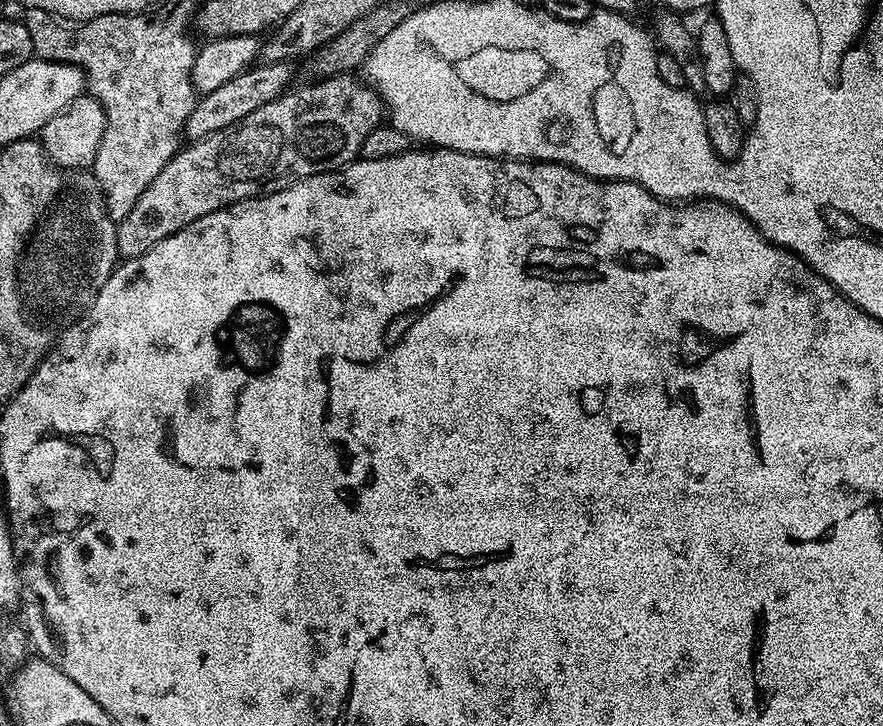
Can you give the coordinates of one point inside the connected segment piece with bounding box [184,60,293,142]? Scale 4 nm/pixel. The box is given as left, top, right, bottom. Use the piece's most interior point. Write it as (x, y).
(214, 110)

